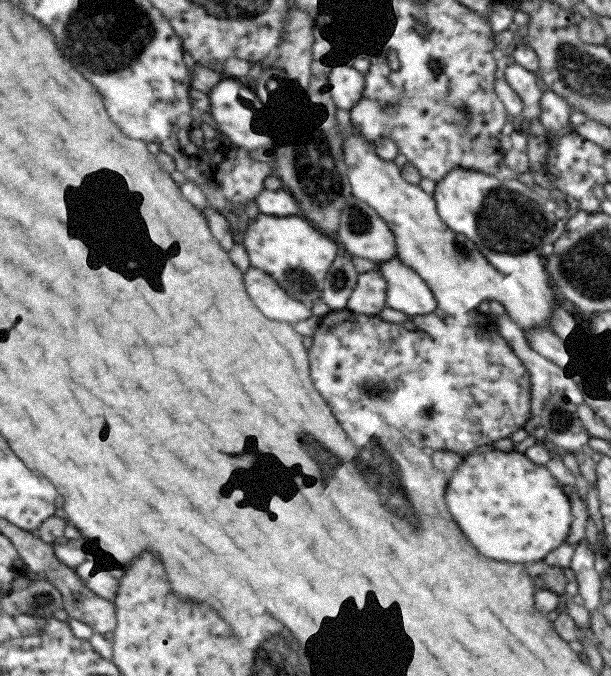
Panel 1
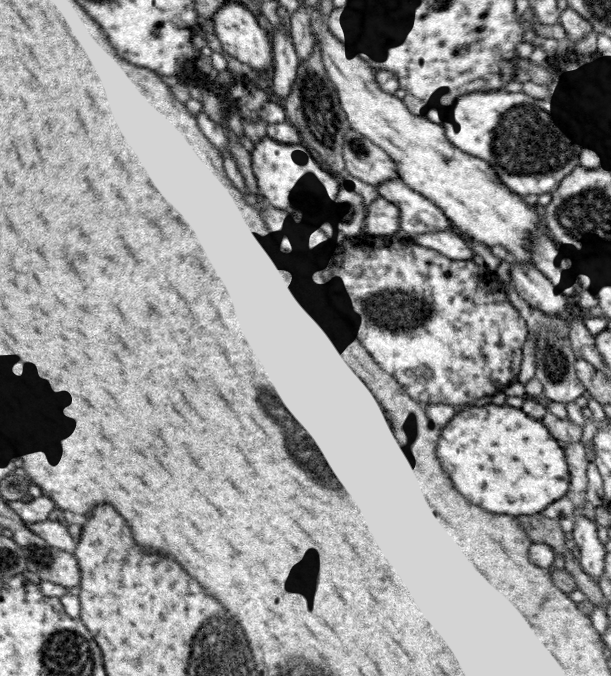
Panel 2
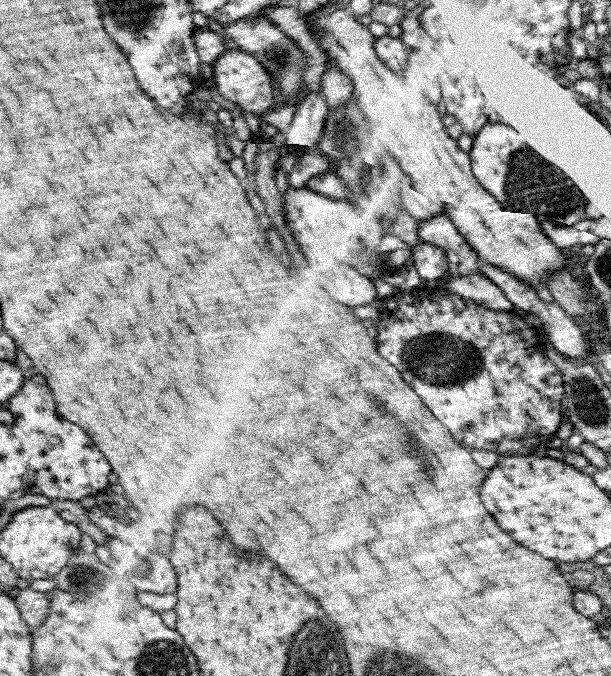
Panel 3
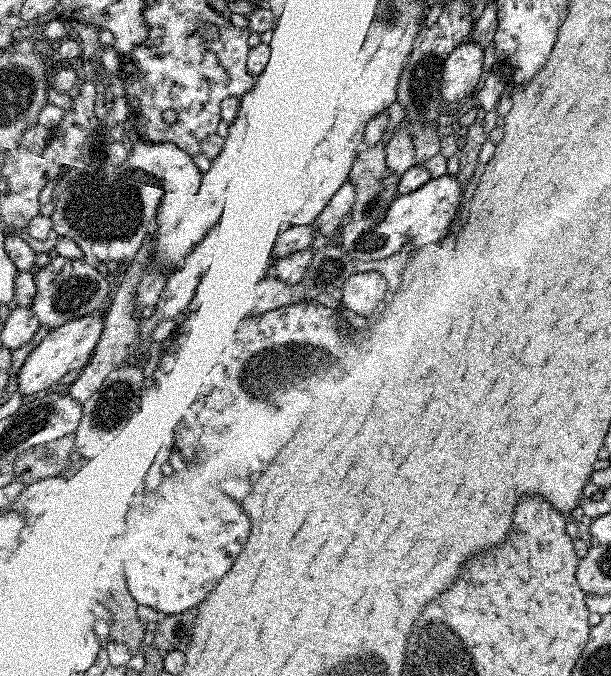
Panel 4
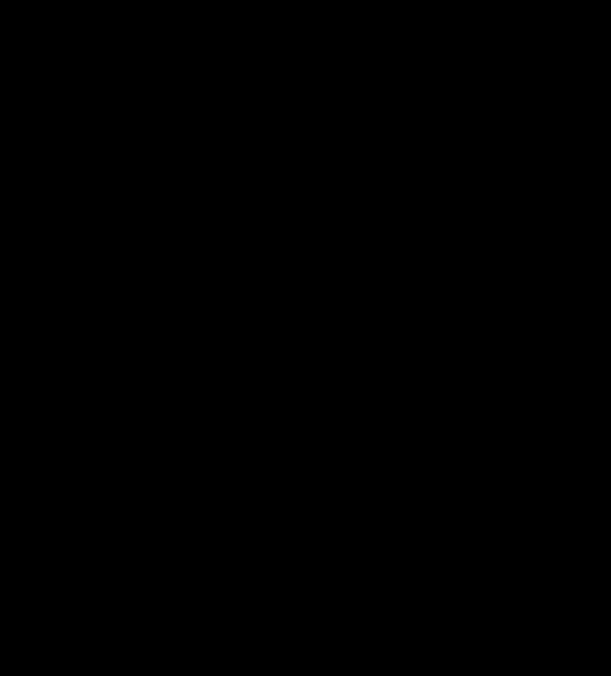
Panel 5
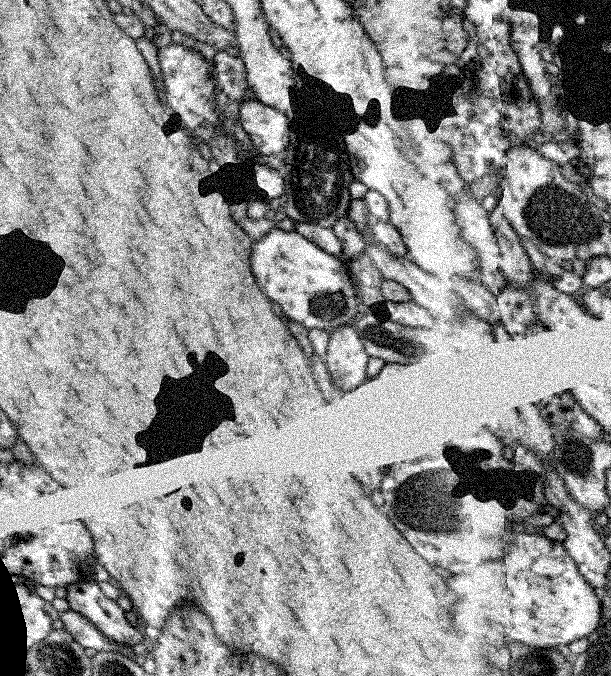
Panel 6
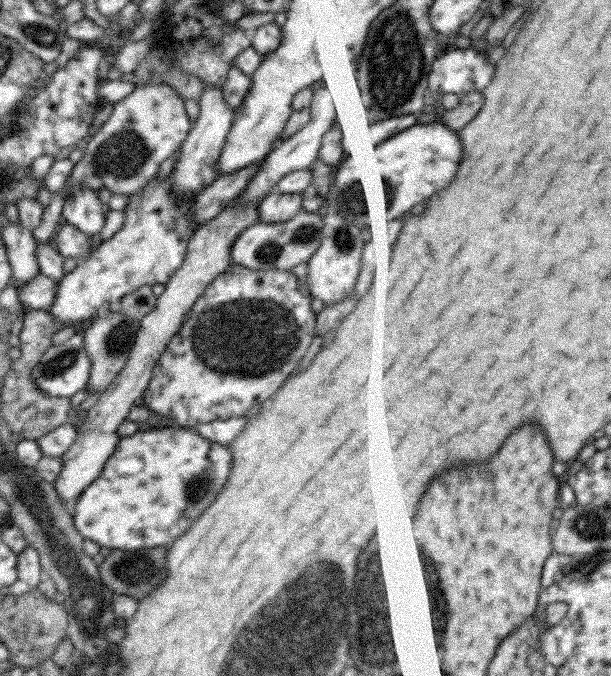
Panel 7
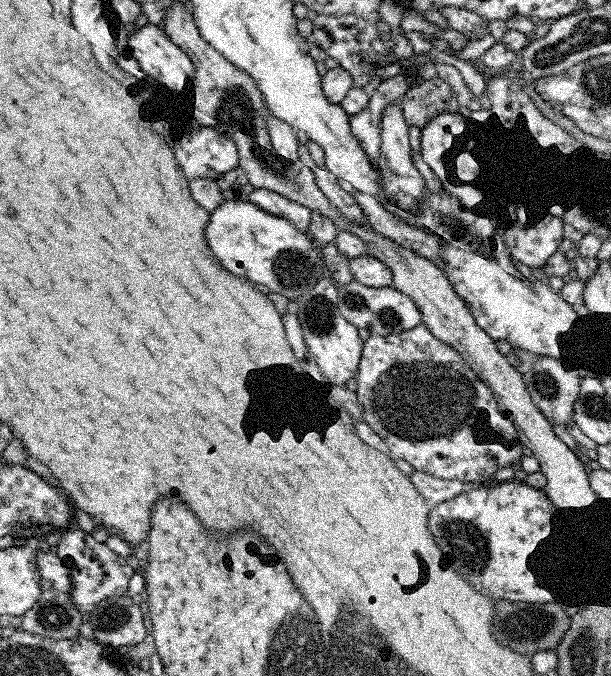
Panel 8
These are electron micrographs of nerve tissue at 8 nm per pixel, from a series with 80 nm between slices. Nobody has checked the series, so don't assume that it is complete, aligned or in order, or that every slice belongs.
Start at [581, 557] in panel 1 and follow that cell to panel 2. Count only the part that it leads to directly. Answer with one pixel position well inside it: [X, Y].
[586, 541]

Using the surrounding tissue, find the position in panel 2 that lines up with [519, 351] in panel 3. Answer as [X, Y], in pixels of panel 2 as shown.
[480, 298]

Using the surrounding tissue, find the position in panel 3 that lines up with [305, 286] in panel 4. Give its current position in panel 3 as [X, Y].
[418, 278]

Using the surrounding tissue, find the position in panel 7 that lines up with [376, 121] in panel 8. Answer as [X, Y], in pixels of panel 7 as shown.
[231, 81]

